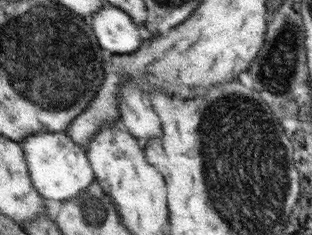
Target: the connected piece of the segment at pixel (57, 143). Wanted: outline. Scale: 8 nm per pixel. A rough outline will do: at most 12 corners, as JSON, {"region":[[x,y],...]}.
{"region":[[65,131],[20,145],[43,198],[67,201],[96,181],[87,151]]}

